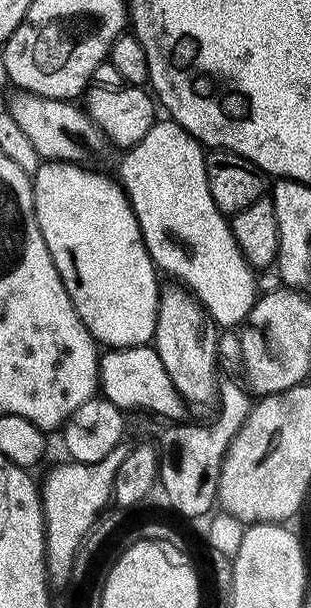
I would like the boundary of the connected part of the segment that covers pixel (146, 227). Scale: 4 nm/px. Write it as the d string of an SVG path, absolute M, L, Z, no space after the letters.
M172 119L158 120L139 139L132 149L124 150L119 184L129 199L129 205L137 216L141 234L154 265L166 278L180 283L196 297L218 326L240 326L259 297L255 271L245 262L245 256L233 238L233 231L226 214L215 207L211 191L207 187L205 153L200 141L196 141L184 127Z

